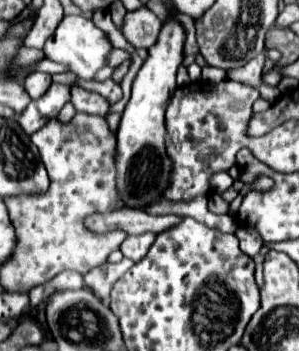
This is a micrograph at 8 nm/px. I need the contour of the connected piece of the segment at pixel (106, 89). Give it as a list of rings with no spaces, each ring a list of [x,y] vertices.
[[[76,77],[74,85],[84,87],[84,89],[90,89],[90,91],[96,91],[96,93],[102,93],[112,105],[116,103],[116,101],[112,101],[112,99],[120,99],[120,97],[122,97],[122,93],[118,91],[120,87],[118,87],[112,79],[108,79],[108,81],[104,81],[104,83],[96,83],[96,81],[78,81],[78,77]]]

